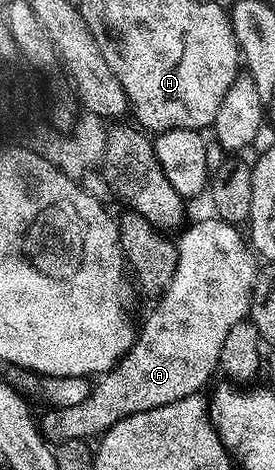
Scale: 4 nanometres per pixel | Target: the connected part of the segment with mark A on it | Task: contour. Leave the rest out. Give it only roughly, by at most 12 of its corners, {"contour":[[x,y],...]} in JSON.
{"contour":[[217,216],[178,235],[173,280],[48,443],[91,440],[200,393],[257,265]]}

